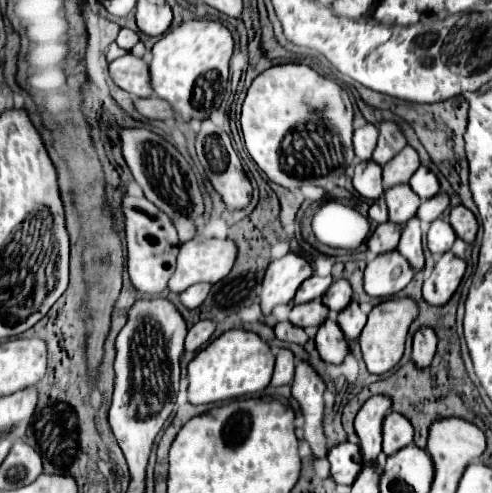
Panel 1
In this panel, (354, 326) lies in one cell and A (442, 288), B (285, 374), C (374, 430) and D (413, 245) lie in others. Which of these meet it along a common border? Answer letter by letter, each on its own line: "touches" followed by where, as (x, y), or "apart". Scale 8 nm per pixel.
A: apart
B: apart
C: apart
D: apart

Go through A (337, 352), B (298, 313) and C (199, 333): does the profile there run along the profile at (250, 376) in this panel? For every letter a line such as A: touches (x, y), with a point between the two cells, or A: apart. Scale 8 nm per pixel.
A: apart
B: apart
C: touches (202, 346)

